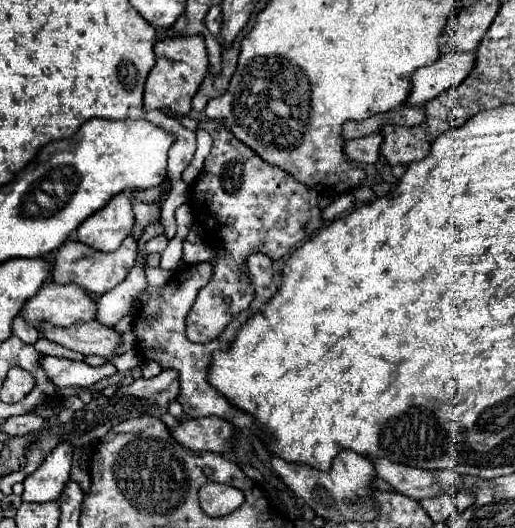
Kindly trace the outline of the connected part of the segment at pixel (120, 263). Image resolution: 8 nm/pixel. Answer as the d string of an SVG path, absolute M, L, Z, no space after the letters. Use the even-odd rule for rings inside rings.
M128 236L122 242L122 246L112 254L92 250L90 246L86 246L82 242L64 242L56 254L52 280L58 284L74 282L74 284L82 286L86 292L90 292L94 296L102 296L104 292L110 292L120 282L124 282L124 278L126 278L126 274L134 262L136 262L136 240L132 236Z

